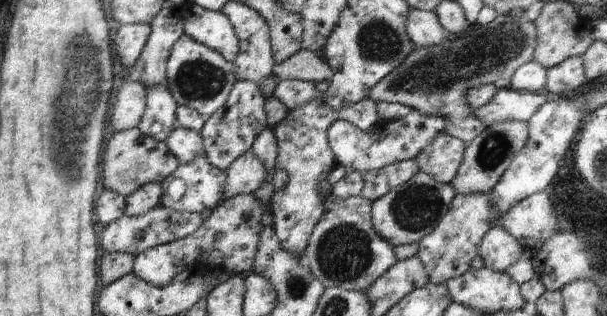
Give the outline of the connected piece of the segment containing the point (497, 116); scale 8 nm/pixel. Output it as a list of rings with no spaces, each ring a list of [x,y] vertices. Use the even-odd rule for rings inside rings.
[[[508,87],[499,88],[493,100],[481,108],[475,109],[477,118],[481,118],[486,126],[493,122],[523,121],[527,122],[543,104],[552,99],[546,91],[527,92]]]

